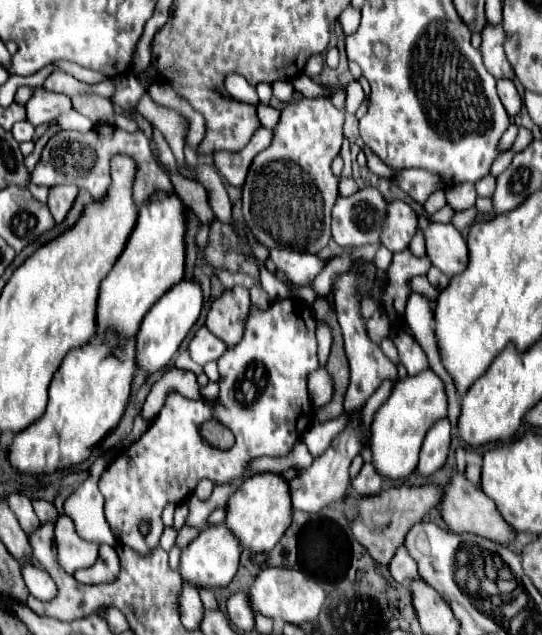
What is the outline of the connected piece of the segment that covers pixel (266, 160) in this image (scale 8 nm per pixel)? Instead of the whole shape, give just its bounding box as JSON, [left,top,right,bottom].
[242,80,364,254]

